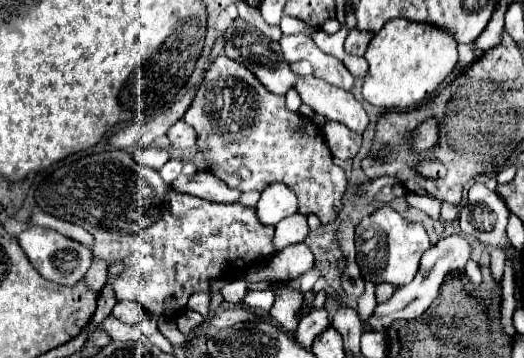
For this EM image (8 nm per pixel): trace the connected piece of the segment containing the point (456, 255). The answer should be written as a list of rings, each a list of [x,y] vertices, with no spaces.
[[[449,235],[449,237],[439,239],[435,245],[431,245],[423,253],[421,267],[419,267],[415,279],[409,285],[399,287],[387,303],[377,305],[373,317],[369,319],[369,327],[371,329],[383,329],[385,331],[395,319],[417,319],[417,317],[421,317],[429,309],[429,305],[435,301],[435,297],[439,293],[439,287],[441,287],[445,275],[451,273],[451,271],[461,271],[465,267],[465,263],[469,261],[473,249],[475,247],[469,245],[461,235]]]

